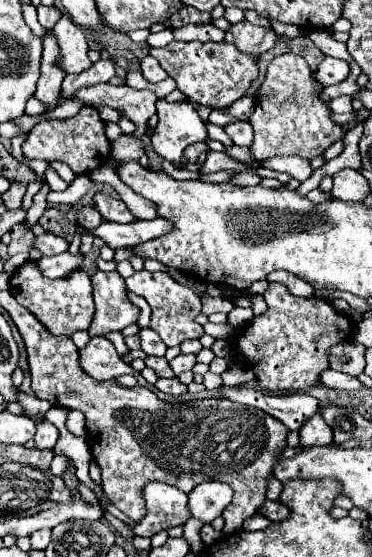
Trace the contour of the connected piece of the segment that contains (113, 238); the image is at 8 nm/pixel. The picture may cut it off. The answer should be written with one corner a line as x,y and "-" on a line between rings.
157,217
151,221
131,221
131,223
111,223
103,221
95,229
85,229
81,225
75,225
81,233
89,233
93,237
99,237
105,245
109,245
113,251
129,245
139,245
151,239
157,239
159,235
165,235
167,231
173,229
173,223
167,223
165,219

